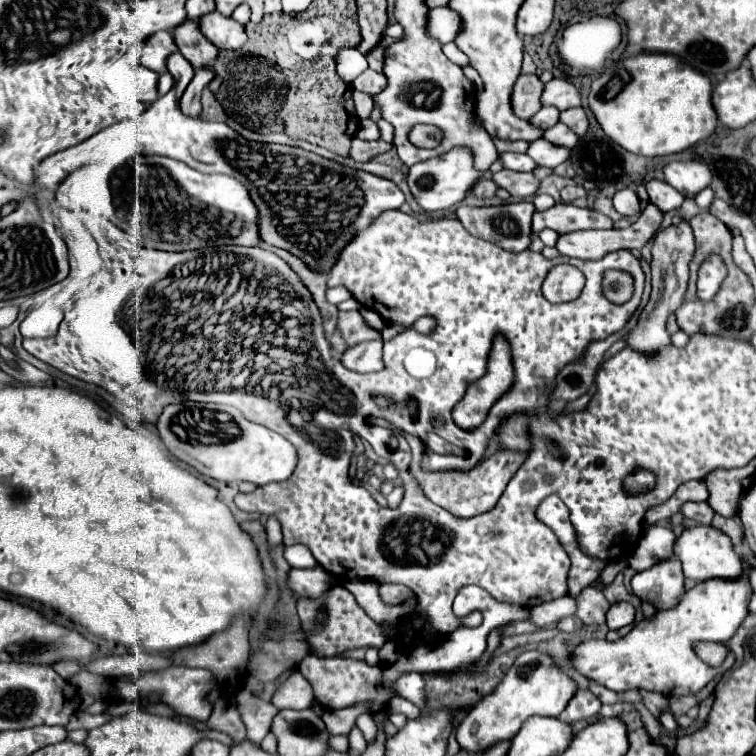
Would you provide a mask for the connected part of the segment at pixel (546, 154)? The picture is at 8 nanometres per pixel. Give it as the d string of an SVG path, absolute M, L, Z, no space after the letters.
M539 138L539 140L529 142L529 148L527 148L527 156L537 166L547 166L547 168L553 168L553 166L565 162L569 158L569 154L571 154L571 150L559 148L555 144L547 142L545 138Z

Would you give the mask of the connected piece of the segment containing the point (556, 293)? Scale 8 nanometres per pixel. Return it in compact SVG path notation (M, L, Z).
M560 264L549 271L541 291L549 302L569 302L581 294L584 286L583 272L569 264Z

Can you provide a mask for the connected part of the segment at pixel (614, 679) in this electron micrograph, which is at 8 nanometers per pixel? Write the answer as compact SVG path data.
M747 572L733 580L709 578L705 582L697 582L691 590L687 590L687 594L683 594L683 602L679 602L675 610L661 610L655 614L653 620L639 622L625 638L617 642L581 642L571 652L571 664L579 674L615 692L643 688L665 696L695 694L715 676L729 670L735 664L735 654L729 652L721 668L709 668L707 664L697 662L691 644L695 640L727 642L741 626L741 622L747 618L751 594L753 588L749 584Z

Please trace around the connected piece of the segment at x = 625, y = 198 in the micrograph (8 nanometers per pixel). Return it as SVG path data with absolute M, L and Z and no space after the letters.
M623 188L623 190L615 192L613 204L615 204L615 210L619 214L623 214L623 216L631 216L631 214L637 214L639 212L639 198L629 188Z

